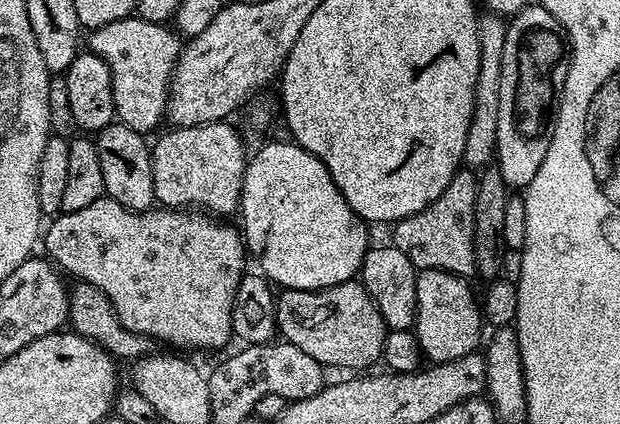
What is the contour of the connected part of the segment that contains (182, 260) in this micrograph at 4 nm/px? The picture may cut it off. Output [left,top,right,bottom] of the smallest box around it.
[44,198,248,350]

